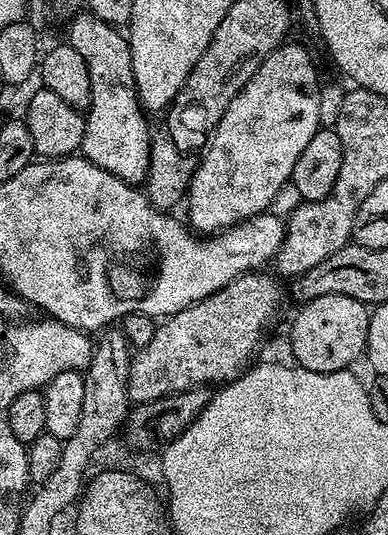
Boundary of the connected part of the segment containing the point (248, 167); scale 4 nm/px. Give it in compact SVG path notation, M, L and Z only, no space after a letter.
M293 41L280 44L262 65L258 65L258 73L246 81L246 85L230 101L230 109L218 121L216 131L208 140L203 155L196 165L196 172L188 186L186 208L191 230L196 233L219 233L235 223L244 223L256 215L263 215L269 210L274 197L292 178L294 161L298 161L302 149L314 133L321 130L320 121L320 89L322 80L316 72L316 63L312 55L304 47Z

